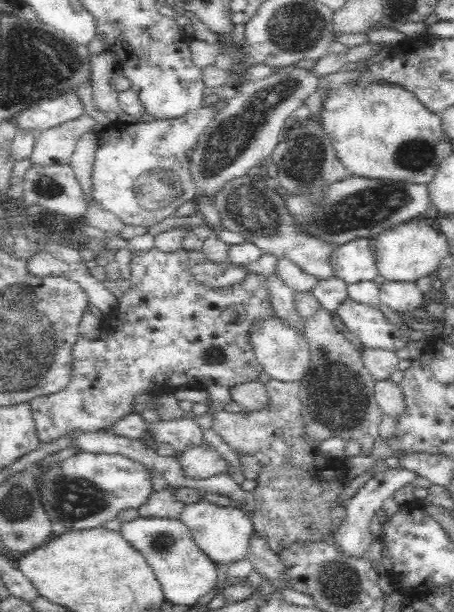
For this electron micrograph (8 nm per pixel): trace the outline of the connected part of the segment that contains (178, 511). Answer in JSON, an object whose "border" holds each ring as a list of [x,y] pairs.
{"border":[[[166,485],[160,490],[153,491],[146,504],[137,508],[139,516],[158,518],[178,518],[181,516],[184,507],[187,505],[176,499],[176,489]]]}

